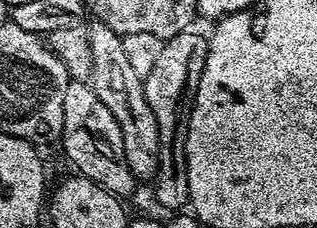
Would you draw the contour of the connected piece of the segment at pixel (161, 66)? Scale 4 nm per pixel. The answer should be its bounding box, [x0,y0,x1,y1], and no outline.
[143,30,208,210]

